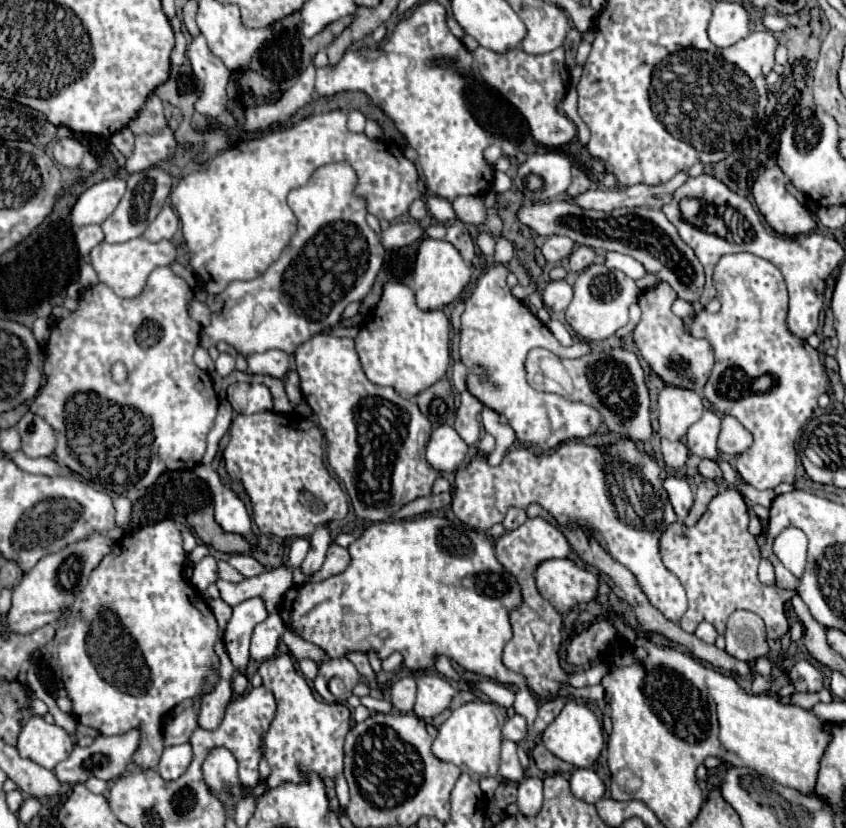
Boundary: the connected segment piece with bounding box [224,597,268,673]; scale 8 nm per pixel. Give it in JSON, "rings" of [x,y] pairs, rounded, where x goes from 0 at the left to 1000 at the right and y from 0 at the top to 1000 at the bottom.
{"rings":[[[305,721],[291,723],[277,733],[274,748],[270,750],[270,757],[265,762],[265,777],[267,777],[270,793],[281,813],[288,813],[293,806],[293,798],[296,798],[293,779],[296,779],[298,760],[307,750],[312,750],[314,743],[317,743],[314,733],[312,733],[310,723],[305,723]]]}

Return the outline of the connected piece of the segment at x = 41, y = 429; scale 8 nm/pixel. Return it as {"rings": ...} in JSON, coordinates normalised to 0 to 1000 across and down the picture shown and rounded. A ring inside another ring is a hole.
{"rings":[[[31,496],[21,508],[19,518],[26,528],[24,545],[28,550],[43,554],[43,552],[59,552],[64,547],[64,540],[66,540],[64,518],[43,499]]]}

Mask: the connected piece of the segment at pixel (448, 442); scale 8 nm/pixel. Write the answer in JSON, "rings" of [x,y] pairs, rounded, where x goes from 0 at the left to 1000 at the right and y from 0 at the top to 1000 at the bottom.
{"rings":[[[520,513],[511,521],[504,542],[504,554],[513,566],[522,571],[539,569],[548,557],[551,547],[553,547],[553,537],[546,533],[546,528],[537,516]]]}

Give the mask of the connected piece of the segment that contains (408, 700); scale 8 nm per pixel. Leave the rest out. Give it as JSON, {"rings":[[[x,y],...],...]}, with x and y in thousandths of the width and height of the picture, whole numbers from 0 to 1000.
{"rings":[[[489,818],[470,820],[461,832],[461,847],[463,847],[468,859],[485,861],[489,856],[489,847],[492,847],[492,822],[489,822]]]}

